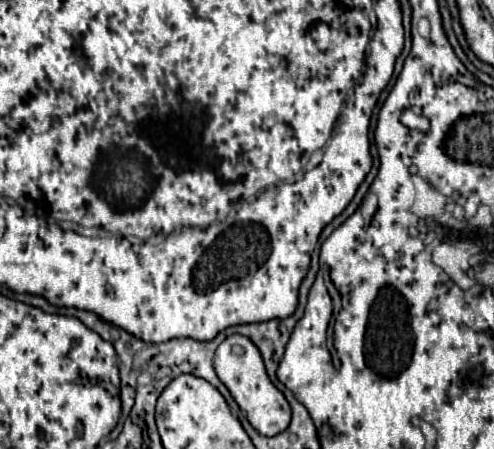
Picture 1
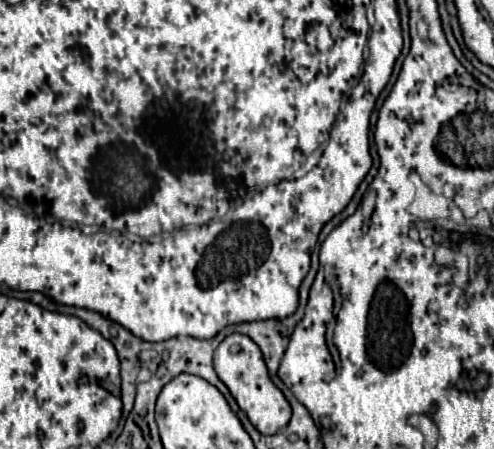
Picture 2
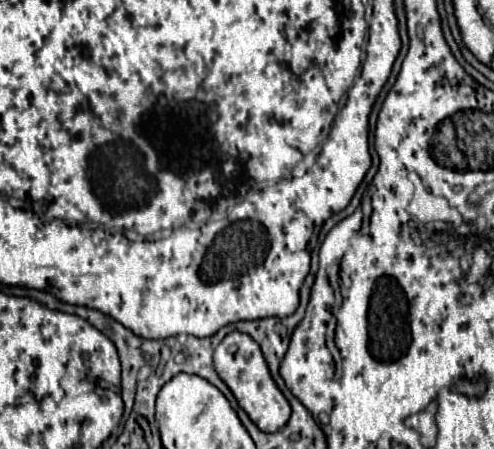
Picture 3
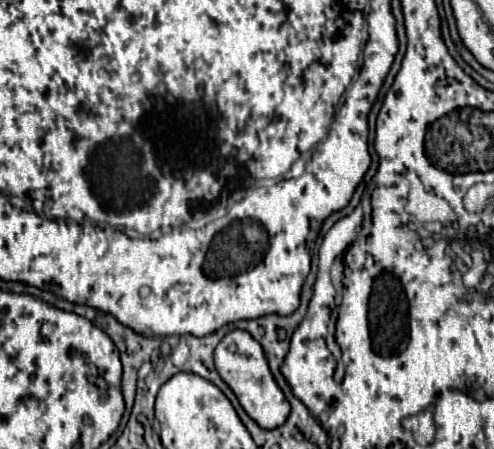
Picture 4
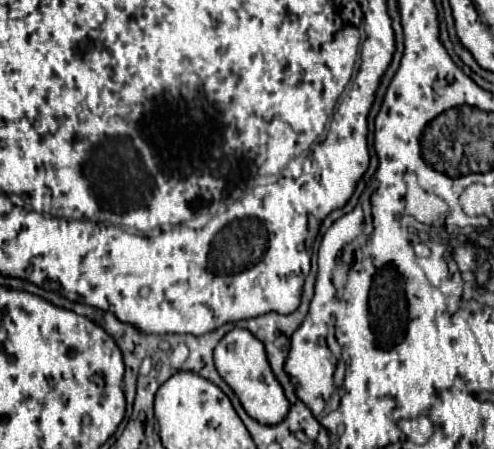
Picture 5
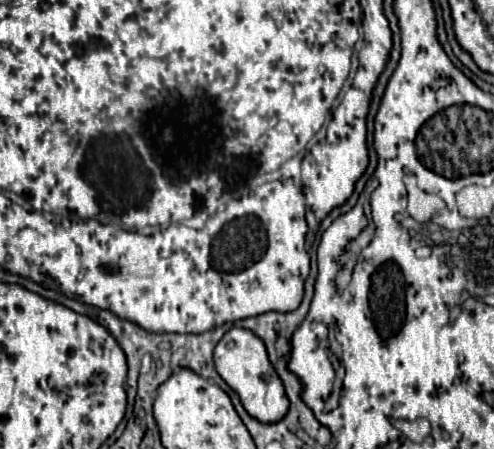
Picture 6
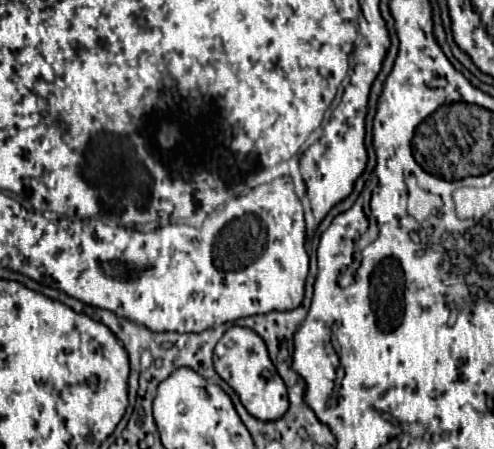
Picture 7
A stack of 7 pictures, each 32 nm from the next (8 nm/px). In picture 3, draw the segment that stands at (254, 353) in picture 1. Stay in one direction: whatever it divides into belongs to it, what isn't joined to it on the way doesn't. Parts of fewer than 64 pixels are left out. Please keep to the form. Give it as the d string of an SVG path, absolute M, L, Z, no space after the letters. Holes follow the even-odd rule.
M238 330L230 332L214 350L214 368L218 376L228 384L232 394L236 396L240 408L250 416L250 420L260 430L276 432L288 422L290 404L280 392L280 388L274 384L258 342L254 342L248 334L238 332Z

